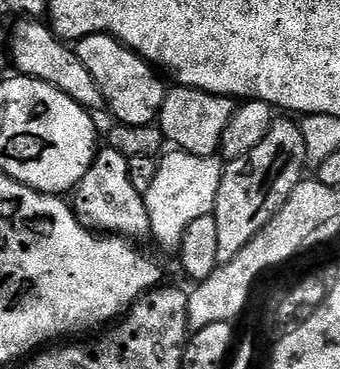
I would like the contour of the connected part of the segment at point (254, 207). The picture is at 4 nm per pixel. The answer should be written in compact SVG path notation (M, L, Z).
M293 118L274 119L273 125L267 130L263 142L251 150L251 154L243 160L231 160L224 165L222 182L219 183L218 198L215 200L212 215L219 234L219 265L231 262L247 242L251 242L271 222L271 218L287 202L291 190L302 184L307 169L307 145L303 143L303 130L300 123Z

